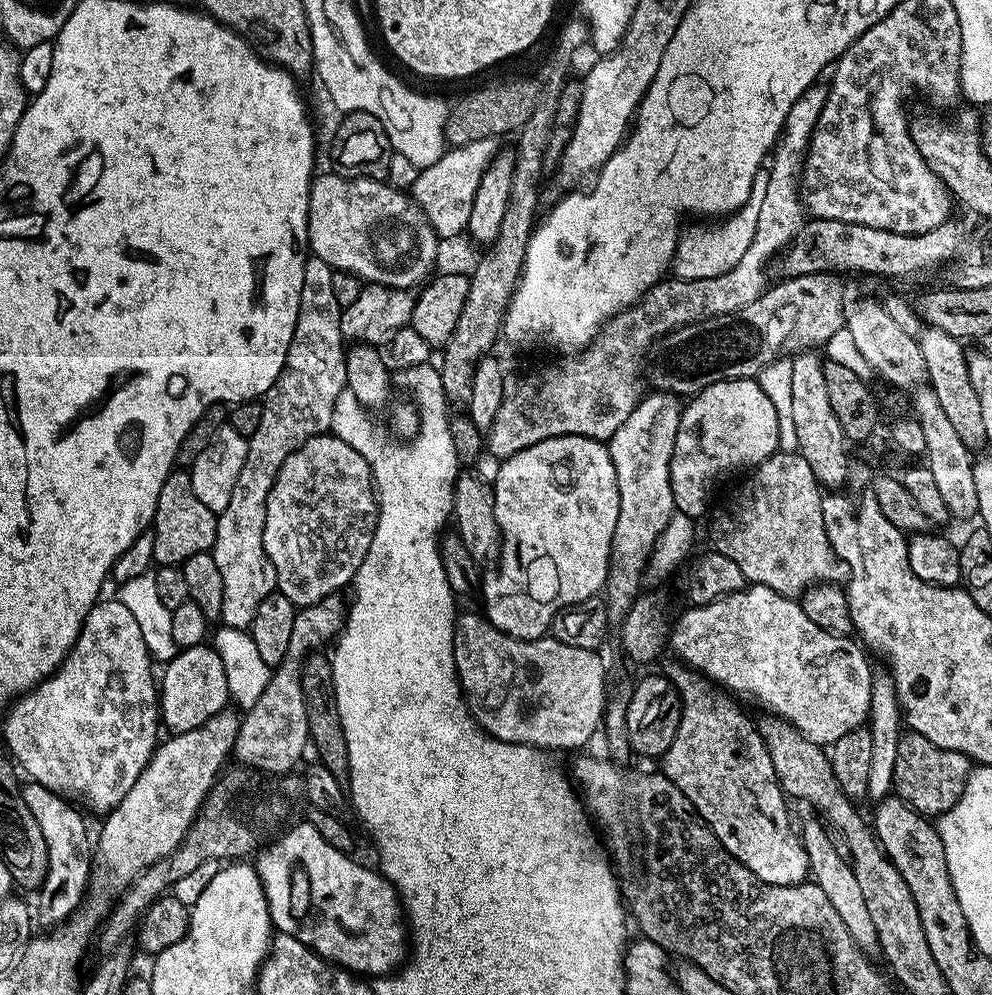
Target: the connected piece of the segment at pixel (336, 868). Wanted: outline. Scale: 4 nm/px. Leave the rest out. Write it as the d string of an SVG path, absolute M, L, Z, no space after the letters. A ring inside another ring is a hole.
M296 822L268 847L260 849L254 867L264 887L272 927L277 933L298 938L298 942L311 948L317 956L353 974L371 978L387 976L405 963L410 948L400 895L375 867L363 868L352 858L347 852L334 850L312 824Z

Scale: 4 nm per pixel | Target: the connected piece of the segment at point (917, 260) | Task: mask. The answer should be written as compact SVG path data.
M812 218L779 254L774 268L784 278L812 276L816 272L828 274L833 270L865 272L868 276L912 276L915 272L928 272L939 264L947 265L960 255L965 244L966 232L964 236L964 228L955 218L946 219L942 226L934 226L934 230L922 234L898 234L874 226Z

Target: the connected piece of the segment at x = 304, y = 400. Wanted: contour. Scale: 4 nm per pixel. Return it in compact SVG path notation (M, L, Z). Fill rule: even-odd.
M309 255L306 266L302 270L302 298L298 322L294 326L294 338L290 338L290 350L284 363L284 369L278 374L274 386L262 398L264 413L262 422L258 422L258 430L248 437L248 453L246 466L242 466L242 474L238 474L238 482L234 482L234 494L230 494L230 506L222 510L216 517L216 541L212 547L214 562L218 562L218 571L222 574L222 610L220 620L227 627L251 629L254 614L258 614L258 606L262 598L277 591L276 571L264 549L262 530L266 522L266 498L276 481L282 462L290 454L294 454L307 440L315 436L323 436L331 429L334 418L334 404L338 396L346 391L346 341L340 332L341 309L334 298L334 269L322 262L322 258Z

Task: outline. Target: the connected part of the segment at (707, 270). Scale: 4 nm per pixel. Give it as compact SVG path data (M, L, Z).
M762 170L754 178L754 186L750 198L731 216L712 222L709 228L692 228L681 235L676 243L676 256L672 260L671 271L678 279L716 278L724 275L732 267L736 267L742 254L750 247L754 232L757 229L758 210L761 209L762 198L766 195L768 180L767 171Z

